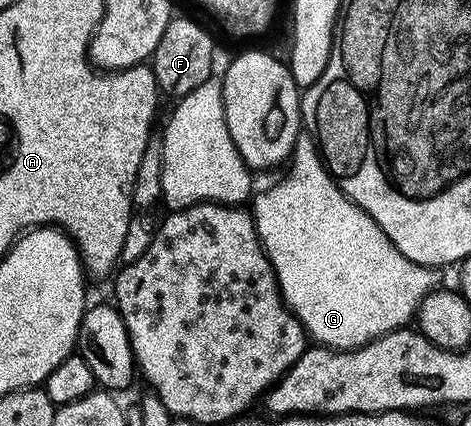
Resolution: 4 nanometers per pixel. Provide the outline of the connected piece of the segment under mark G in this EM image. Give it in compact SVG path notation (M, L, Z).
M301 132L300 136L297 137L296 146L292 148L291 165L292 170L277 185L272 185L269 189L262 190L261 193L259 190L251 198L250 212L252 221L256 225L256 230L260 236L260 242L264 248L264 254L270 259L272 270L276 273L276 282L280 284L280 293L284 296L284 302L288 304L292 314L303 323L305 334L316 345L326 345L330 349L357 349L366 343L370 343L375 337L393 333L395 329L407 326L415 318L416 308L420 306L421 299L441 284L441 270L430 265L416 265L406 259L406 255L402 255L402 251L398 251L398 247L394 247L394 243L390 243L386 231L382 231L382 227L378 227L378 223L374 223L374 219L370 219L370 215L366 215L366 211L362 211L362 207L355 205L340 190L339 184L336 178L332 176L329 166L326 164L311 132Z

